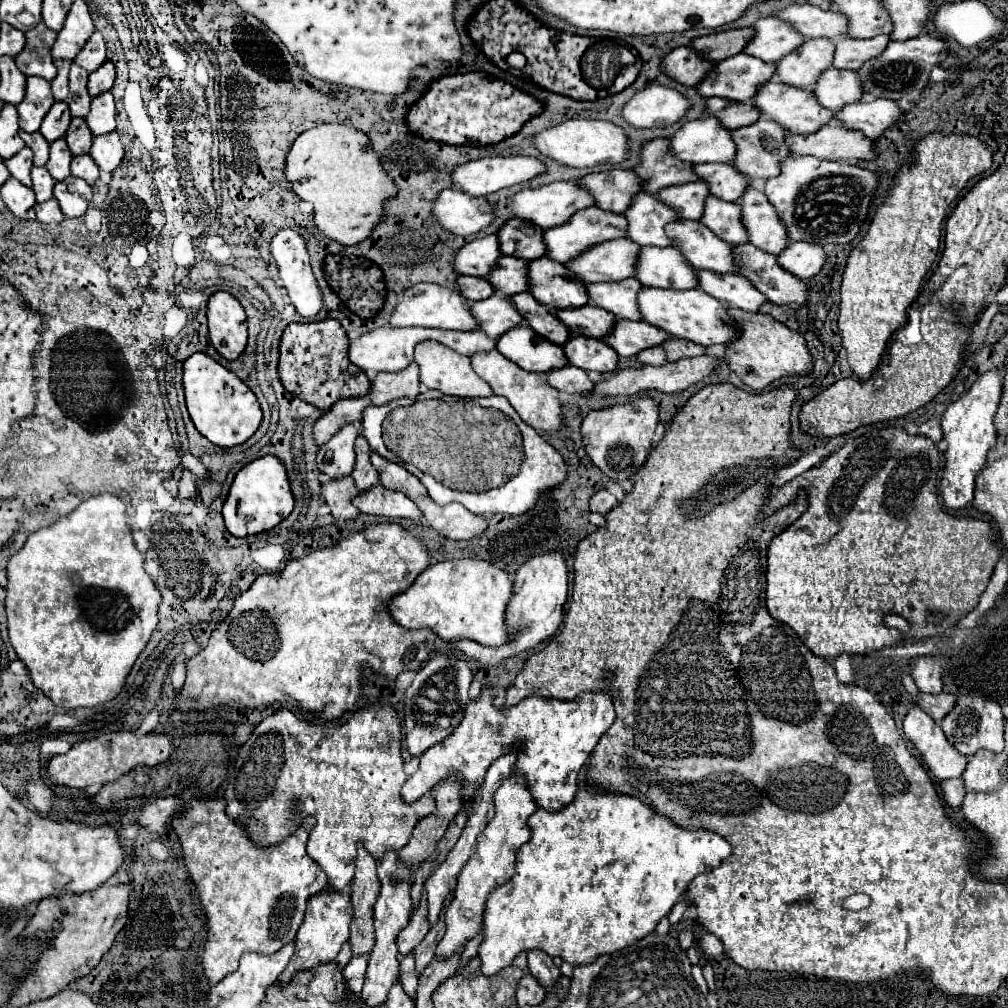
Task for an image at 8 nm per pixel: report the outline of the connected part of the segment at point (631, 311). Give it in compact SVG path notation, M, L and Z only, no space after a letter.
M630 277L616 283L588 283L588 303L594 307L602 307L614 313L618 319L640 321L640 311L636 303L636 295L640 291L640 281Z

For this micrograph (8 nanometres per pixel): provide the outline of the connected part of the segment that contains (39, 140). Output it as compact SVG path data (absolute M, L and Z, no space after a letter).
M20 131L20 137L26 141L28 147L34 149L34 165L46 165L50 143L44 139L44 135L40 135L40 131L36 131L36 133Z

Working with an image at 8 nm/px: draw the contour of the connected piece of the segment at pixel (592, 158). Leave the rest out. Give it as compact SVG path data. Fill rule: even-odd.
M588 119L564 121L552 129L544 129L542 133L536 133L536 137L532 137L532 143L542 155L558 161L560 165L578 167L578 169L594 167L602 163L616 165L628 157L626 133L608 121L588 121Z

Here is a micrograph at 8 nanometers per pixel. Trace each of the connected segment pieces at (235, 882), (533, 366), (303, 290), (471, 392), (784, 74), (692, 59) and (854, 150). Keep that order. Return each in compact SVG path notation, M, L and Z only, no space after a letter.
M192 797L188 801L188 809L172 819L172 827L182 841L186 867L198 887L200 901L208 917L208 939L202 965L212 985L238 969L238 959L244 951L270 955L284 947L288 941L292 941L304 919L306 901L330 885L326 873L320 869L320 865L316 867L316 861L312 861L306 853L306 841L308 833L312 831L312 825L314 817L306 817L300 823L300 827L294 833L290 833L282 843L260 847L250 839L250 833L242 823L226 817L224 799Z
M528 325L506 331L498 339L496 349L518 367L536 373L546 373L568 363L560 345L536 335Z
M280 229L270 241L270 251L272 251L272 257L274 257L276 267L278 267L280 285L286 289L290 303L296 307L296 313L302 317L314 317L322 309L322 295L320 295L318 283L312 275L306 243L304 243L302 235L296 233L294 229Z
M422 341L416 345L414 351L414 361L420 365L420 381L428 387L428 389L436 389L444 395L454 395L454 397L490 397L492 389L484 383L484 379L480 379L472 367L470 367L470 359L466 355L460 355L456 351L452 351L450 347L438 343L438 341Z
M806 39L800 49L774 63L774 79L798 89L812 89L818 75L830 67L832 55L834 43L830 39Z
M676 47L670 53L662 57L660 73L668 75L670 79L682 83L682 85L696 85L702 81L702 77L712 69L712 61L700 59L692 49L688 47Z
M832 119L824 129L818 129L816 133L798 135L788 145L792 155L812 155L820 159L872 159L874 147L872 141L866 139L858 131L844 129L836 119Z

